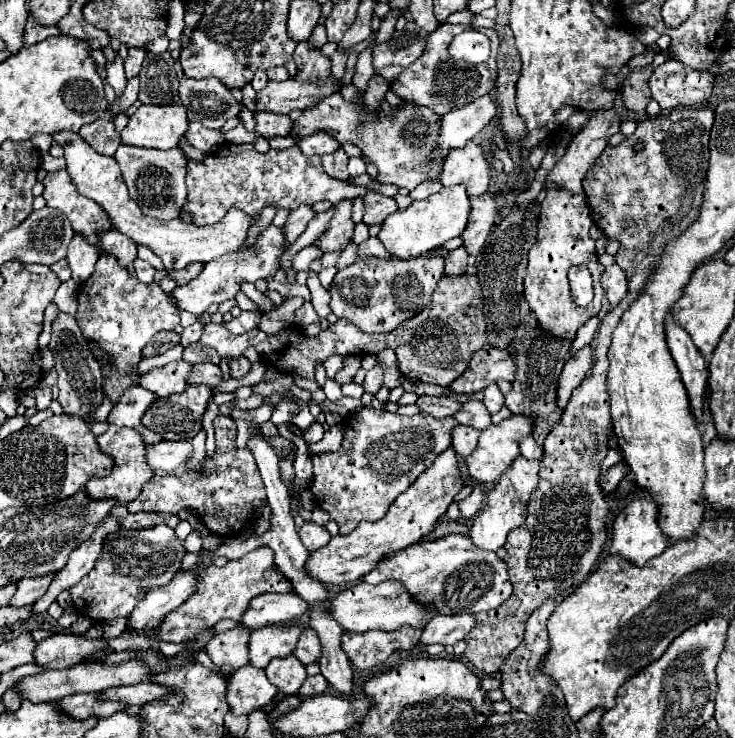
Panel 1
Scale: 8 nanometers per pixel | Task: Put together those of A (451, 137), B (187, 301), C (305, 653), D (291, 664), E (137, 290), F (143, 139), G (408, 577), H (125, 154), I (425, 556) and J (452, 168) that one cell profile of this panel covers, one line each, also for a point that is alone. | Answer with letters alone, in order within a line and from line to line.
A
B
C
D
E
F
G I
H
J

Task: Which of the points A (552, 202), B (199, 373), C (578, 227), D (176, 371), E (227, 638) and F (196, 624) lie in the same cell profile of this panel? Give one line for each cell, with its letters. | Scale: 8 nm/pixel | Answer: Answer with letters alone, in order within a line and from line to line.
A C
B
D
E
F

